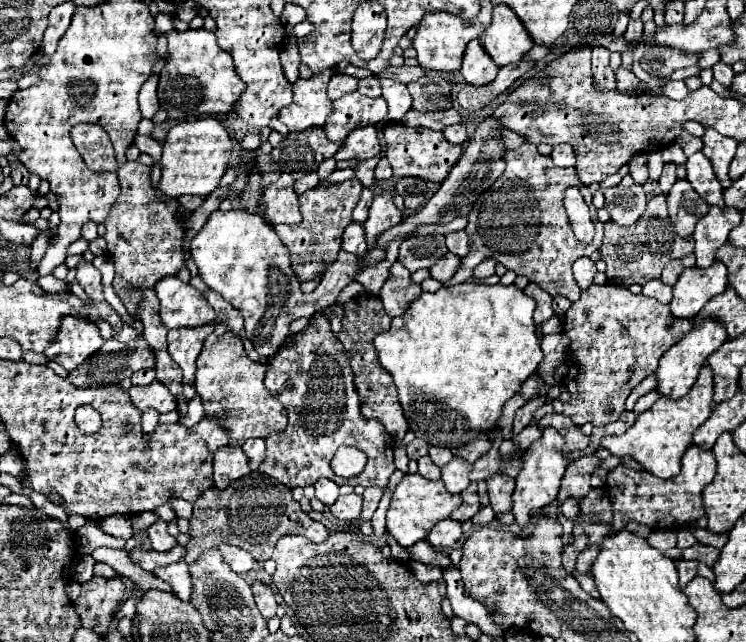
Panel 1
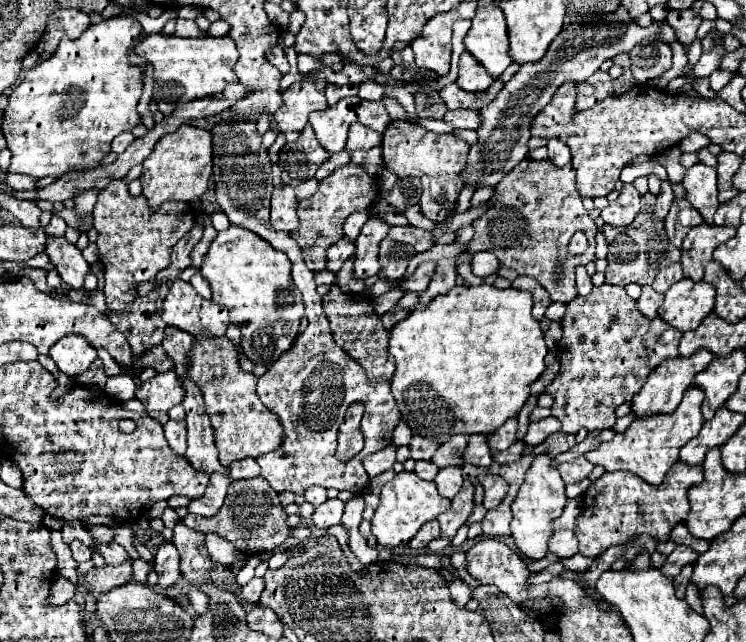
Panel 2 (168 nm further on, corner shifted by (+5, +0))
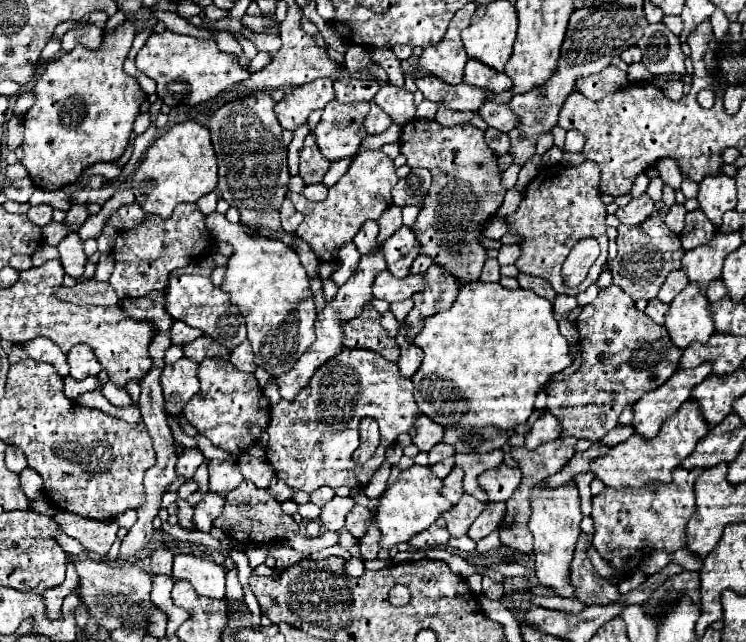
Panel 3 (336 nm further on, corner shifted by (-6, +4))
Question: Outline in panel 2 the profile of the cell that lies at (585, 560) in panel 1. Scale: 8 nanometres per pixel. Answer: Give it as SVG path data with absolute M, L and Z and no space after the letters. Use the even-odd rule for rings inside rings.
M680 461L672 465L660 487L648 485L638 475L632 475L628 471L604 473L586 489L586 505L582 505L580 519L576 519L576 537L580 541L580 553L590 559L596 559L608 547L626 543L630 537L642 533L654 537L656 541L668 541L674 525L684 523L690 511L688 489L692 485L698 485L702 479L702 467L686 467ZM588 499L592 507L588 507Z

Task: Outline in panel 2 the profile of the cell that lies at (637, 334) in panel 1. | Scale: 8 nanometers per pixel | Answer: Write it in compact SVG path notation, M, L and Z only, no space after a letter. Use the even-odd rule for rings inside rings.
M604 283L602 287L594 287L588 297L576 297L568 303L566 315L562 319L562 339L560 339L560 355L562 355L562 369L556 375L556 379L544 389L552 395L552 415L562 423L562 431L578 433L578 429L598 431L598 429L610 429L616 421L614 409L622 403L632 401L632 397L642 389L646 383L646 377L666 359L678 357L678 343L682 333L674 327L668 327L660 317L646 319L638 307L636 301L632 301L622 287Z

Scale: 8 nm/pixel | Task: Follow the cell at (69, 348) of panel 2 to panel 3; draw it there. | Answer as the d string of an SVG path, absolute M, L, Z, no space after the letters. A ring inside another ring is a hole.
M75 345L69 353L67 353L67 361L71 367L71 377L73 379L85 379L89 375L97 375L101 371L101 363L95 357L95 353L91 351L89 345Z

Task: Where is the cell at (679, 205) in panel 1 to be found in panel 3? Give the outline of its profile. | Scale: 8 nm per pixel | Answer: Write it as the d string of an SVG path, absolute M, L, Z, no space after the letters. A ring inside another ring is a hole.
M695 209L685 215L685 227L679 233L679 239L683 249L689 251L695 249L697 245L707 243L713 237L713 233L715 233L715 225L703 215L701 209Z

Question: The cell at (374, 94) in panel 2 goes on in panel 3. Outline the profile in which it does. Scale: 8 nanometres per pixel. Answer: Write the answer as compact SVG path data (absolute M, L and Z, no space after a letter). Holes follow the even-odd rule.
M383 85L379 93L373 99L397 125L403 125L405 121L411 121L415 117L415 105L413 105L413 93L407 89L399 89L393 85Z

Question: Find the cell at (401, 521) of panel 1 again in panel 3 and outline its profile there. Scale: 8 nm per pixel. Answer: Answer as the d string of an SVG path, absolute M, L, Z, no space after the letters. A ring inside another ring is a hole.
M413 465L399 473L397 481L391 489L385 491L379 507L377 507L377 523L381 529L381 547L393 547L397 543L409 541L419 531L425 531L429 525L433 525L445 511L449 511L453 505L441 495L443 481L431 473L429 467Z

